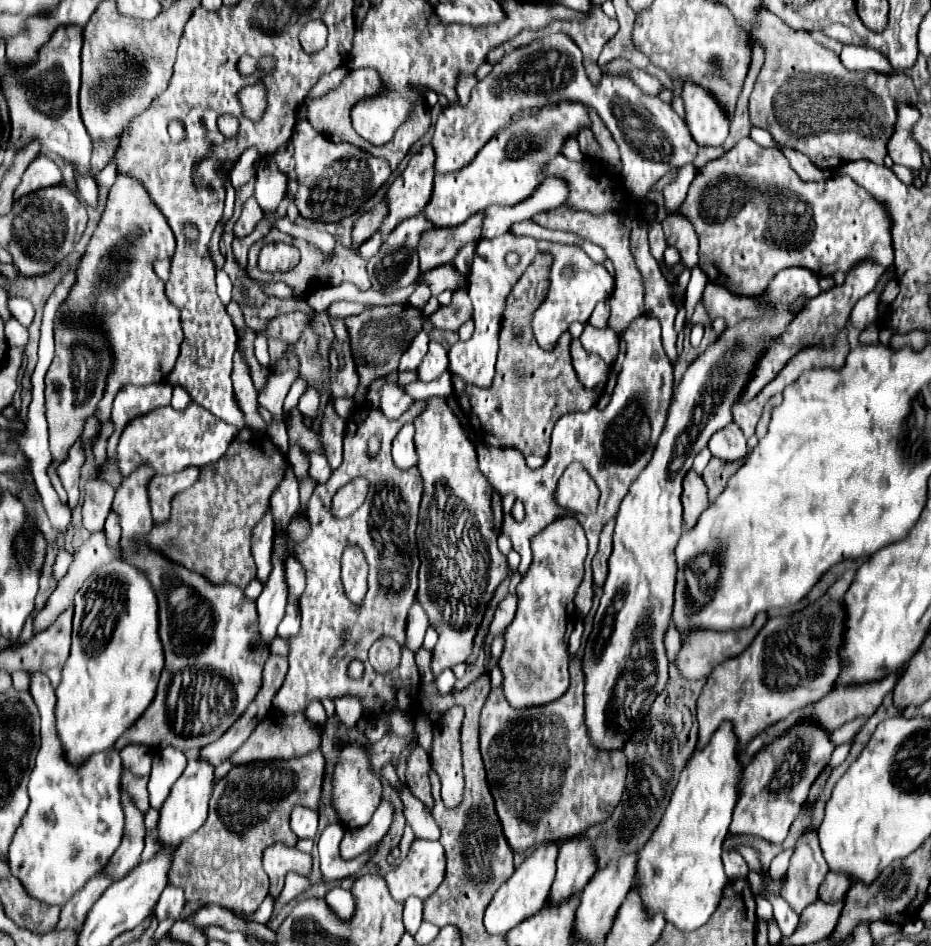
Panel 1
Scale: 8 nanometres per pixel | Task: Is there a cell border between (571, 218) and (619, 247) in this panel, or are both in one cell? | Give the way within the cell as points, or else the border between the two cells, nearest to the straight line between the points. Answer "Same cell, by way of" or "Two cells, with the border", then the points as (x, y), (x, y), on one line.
Same cell, by way of (594, 228)

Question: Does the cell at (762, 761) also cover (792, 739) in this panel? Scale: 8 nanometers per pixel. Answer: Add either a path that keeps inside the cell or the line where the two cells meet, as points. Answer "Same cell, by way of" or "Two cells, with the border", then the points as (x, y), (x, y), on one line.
Same cell, by way of (775, 748)

